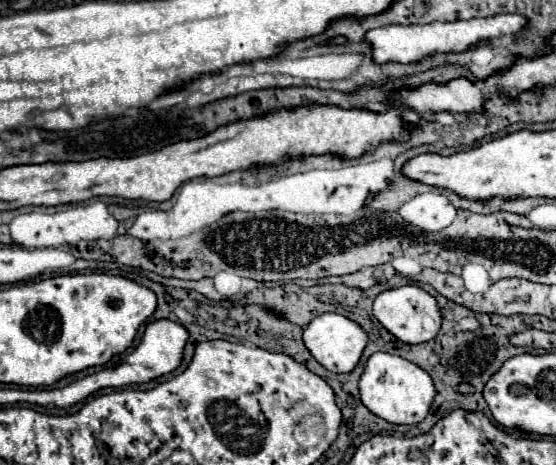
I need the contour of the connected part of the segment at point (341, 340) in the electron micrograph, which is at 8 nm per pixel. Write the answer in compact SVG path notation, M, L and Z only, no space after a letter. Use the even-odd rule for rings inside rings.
M321 314L317 318L313 318L307 328L303 330L303 344L307 346L307 350L313 354L313 358L325 366L329 372L351 372L365 346L367 346L367 334L363 332L363 328L359 324L355 324L353 320L341 316L341 314Z

